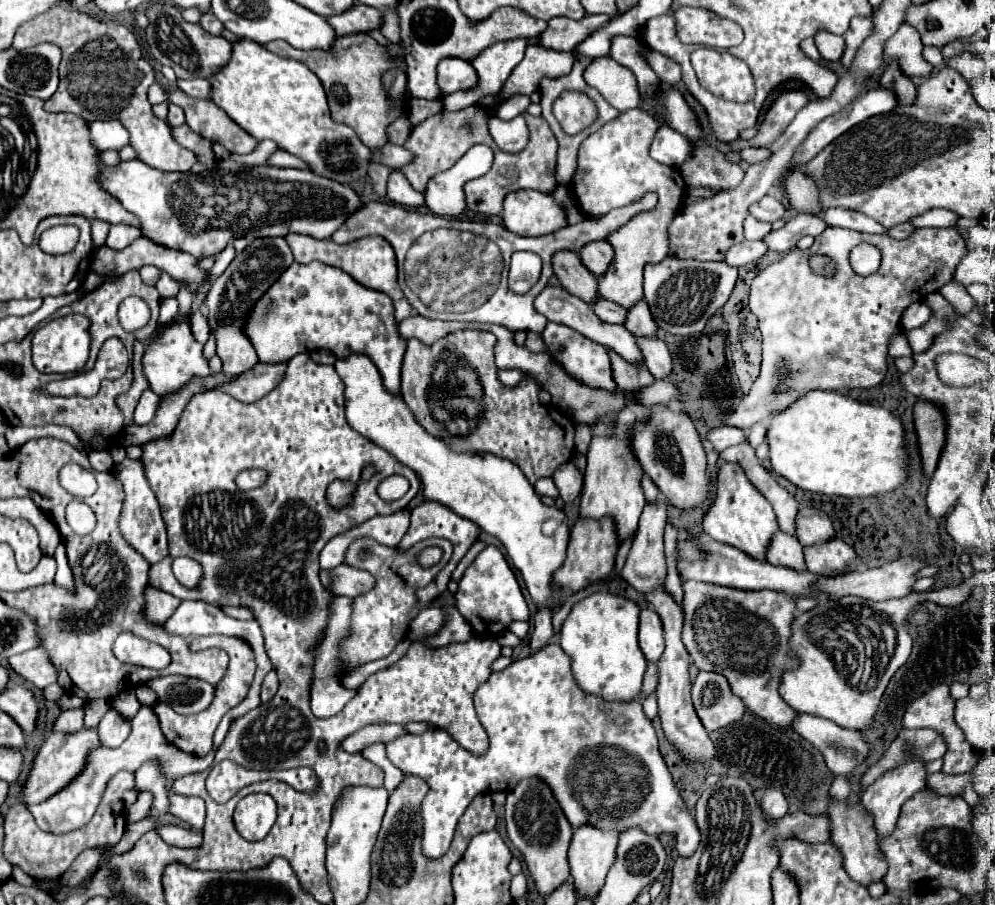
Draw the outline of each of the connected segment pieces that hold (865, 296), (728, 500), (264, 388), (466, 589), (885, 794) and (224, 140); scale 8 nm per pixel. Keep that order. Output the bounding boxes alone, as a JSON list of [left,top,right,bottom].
[[724,226,966,430],[702,462,778,560],[217,364,286,404],[454,548,530,638],[860,760,926,840],[162,84,258,154]]

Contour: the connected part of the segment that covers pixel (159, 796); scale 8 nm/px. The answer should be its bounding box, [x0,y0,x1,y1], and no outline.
[136,762,168,812]

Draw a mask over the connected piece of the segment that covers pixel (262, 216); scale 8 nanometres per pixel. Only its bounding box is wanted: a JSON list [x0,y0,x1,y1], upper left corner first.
[98,160,362,258]

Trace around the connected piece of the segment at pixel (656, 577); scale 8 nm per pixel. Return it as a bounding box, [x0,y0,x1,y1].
[620,502,668,592]

